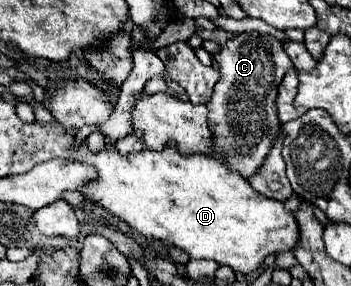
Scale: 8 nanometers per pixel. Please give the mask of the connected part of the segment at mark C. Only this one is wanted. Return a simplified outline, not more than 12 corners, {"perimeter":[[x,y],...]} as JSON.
{"perimeter":[[237,34],[213,56],[207,106],[233,172],[257,172],[279,128],[291,62],[275,38]]}

